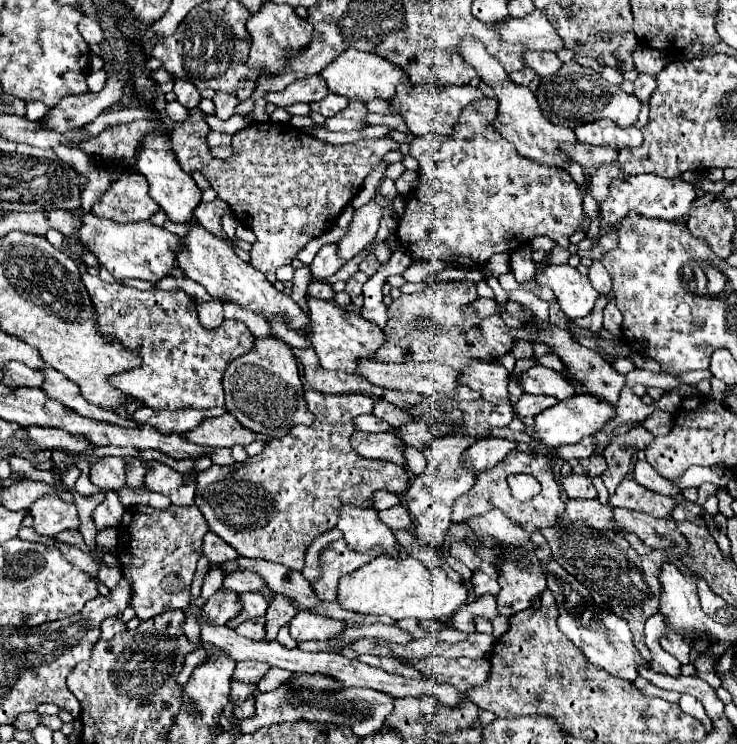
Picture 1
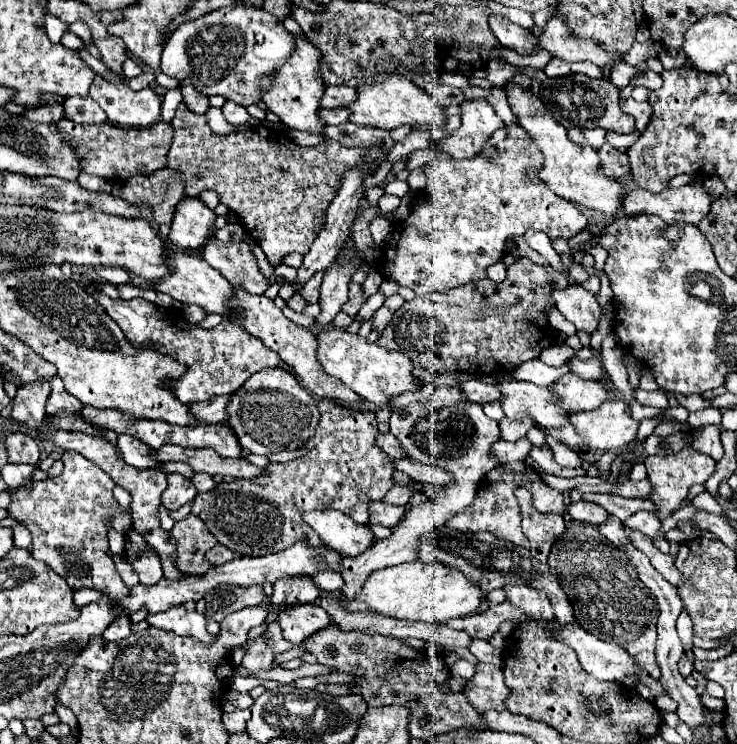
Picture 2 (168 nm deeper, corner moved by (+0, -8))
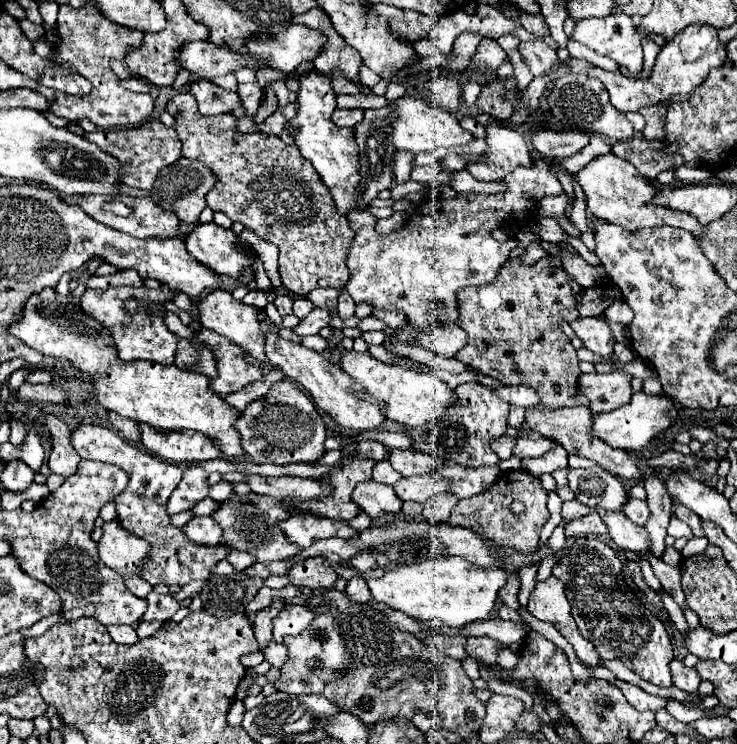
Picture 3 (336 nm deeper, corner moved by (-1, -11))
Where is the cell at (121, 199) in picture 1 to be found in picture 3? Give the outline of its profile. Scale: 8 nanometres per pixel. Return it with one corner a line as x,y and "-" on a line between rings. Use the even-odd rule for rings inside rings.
181,158
159,172
155,180
155,204
161,206
163,210
171,210
179,218
179,222
197,224
201,210
207,206
205,196
213,188
213,184
215,184
213,174
199,160

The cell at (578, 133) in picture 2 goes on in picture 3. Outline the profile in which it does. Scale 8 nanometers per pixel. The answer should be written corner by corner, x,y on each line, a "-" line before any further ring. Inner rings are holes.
537,130
533,134
533,146
545,158
567,158
581,152
591,140
591,134
579,130

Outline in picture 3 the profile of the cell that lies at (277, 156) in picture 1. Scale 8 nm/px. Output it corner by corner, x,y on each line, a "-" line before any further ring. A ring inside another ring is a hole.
189,92
177,94
167,102
167,112
175,118
175,130
183,144
181,156
191,156
203,162
213,176
217,178
213,190
207,196
207,204
217,212
225,212
233,222
241,222
247,228
253,228
263,240
275,244
279,248
279,270
283,278
283,286
297,294
307,294
319,286
343,288
349,280
347,256
353,242
353,230
343,214
339,214
335,200
325,188
323,180
317,176
315,168
305,160
295,144
287,146
279,136
269,136
263,132
241,134
235,130
233,114
219,116
203,116
197,110
195,96

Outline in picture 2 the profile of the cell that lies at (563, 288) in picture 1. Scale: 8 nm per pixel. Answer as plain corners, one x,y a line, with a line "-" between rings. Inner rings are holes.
570,285
568,289
552,291
552,297
556,301
558,311
570,323
574,323
578,331
592,335
598,329
600,305
590,291
582,289
580,285

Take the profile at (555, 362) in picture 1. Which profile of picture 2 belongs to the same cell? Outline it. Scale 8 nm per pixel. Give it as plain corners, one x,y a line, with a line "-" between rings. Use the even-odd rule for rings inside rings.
590,357
590,359
584,359
584,361
572,359
570,371
578,373
580,377
586,377
586,379
602,379
606,375
604,369
602,369
602,363
596,357

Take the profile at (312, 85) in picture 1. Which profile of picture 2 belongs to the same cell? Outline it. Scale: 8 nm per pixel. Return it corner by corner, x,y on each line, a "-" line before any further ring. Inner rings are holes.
328,85
326,93
322,97
322,107
336,109
336,107
348,107
352,101
356,101
356,89
344,87
344,85

